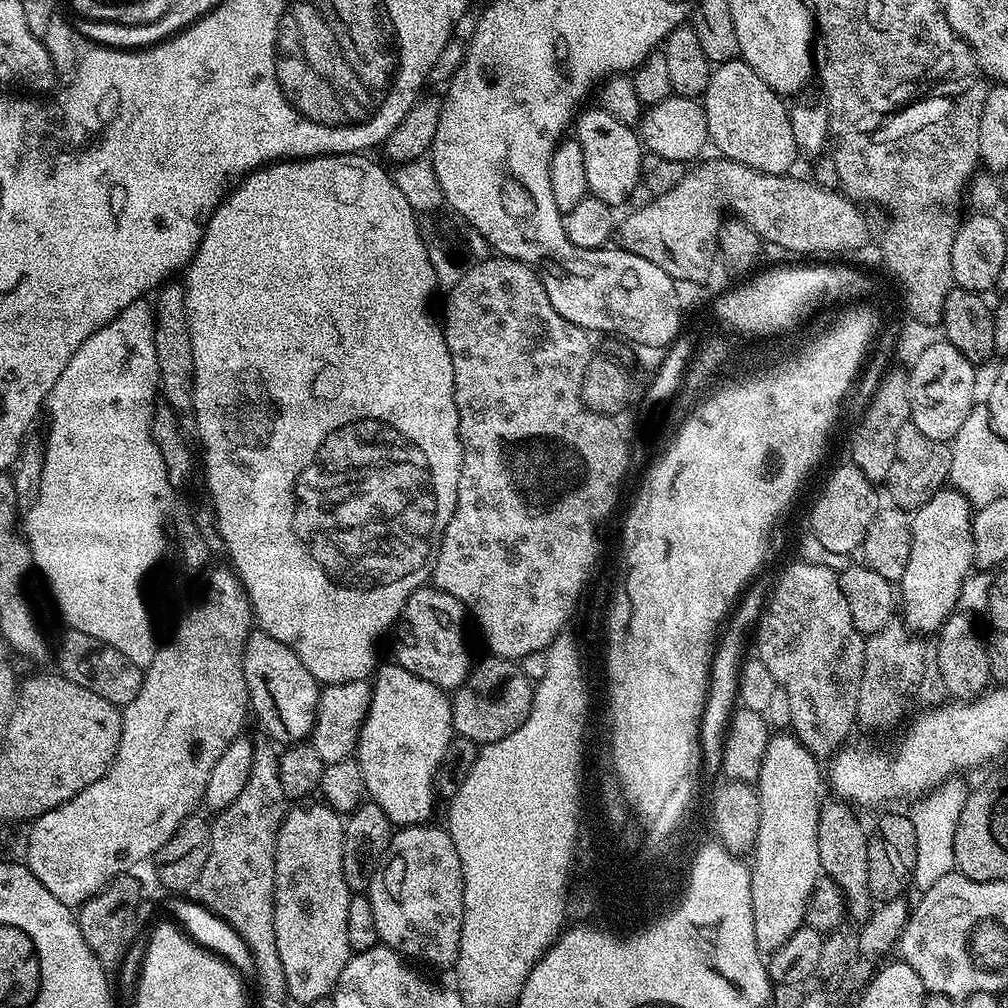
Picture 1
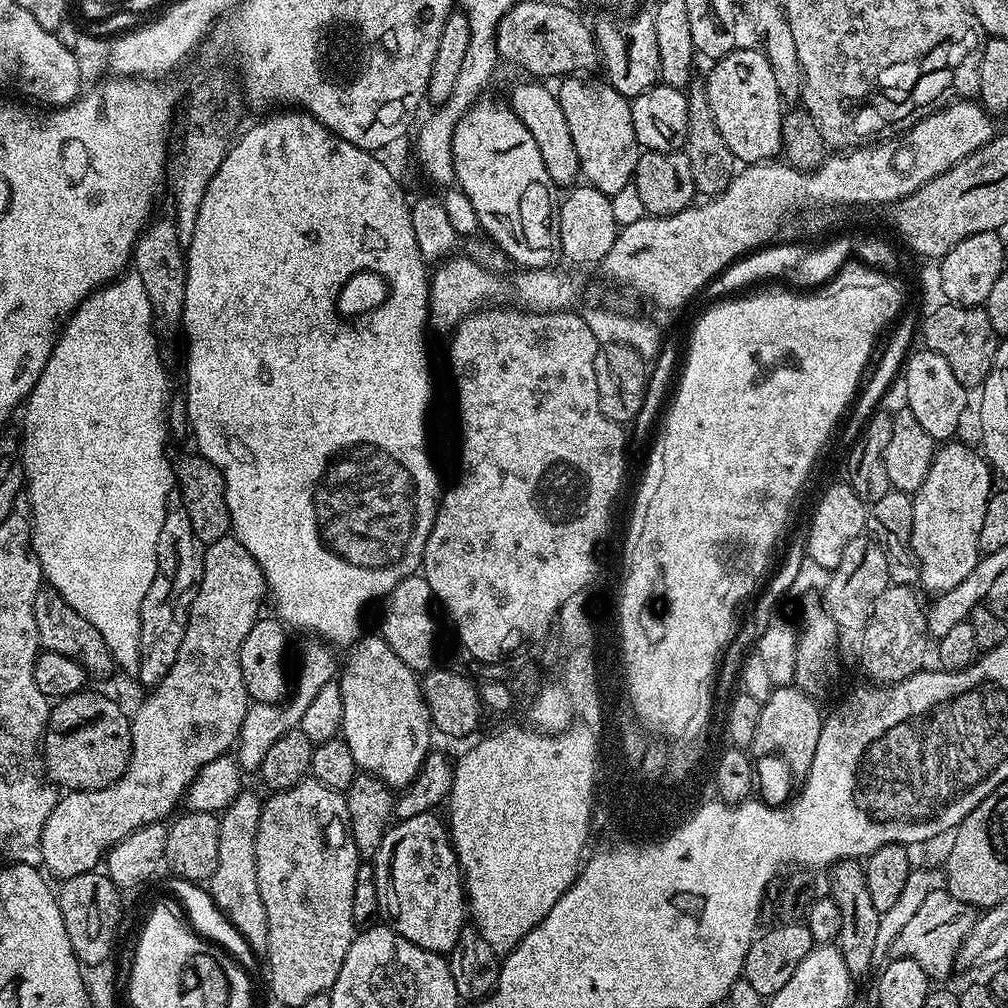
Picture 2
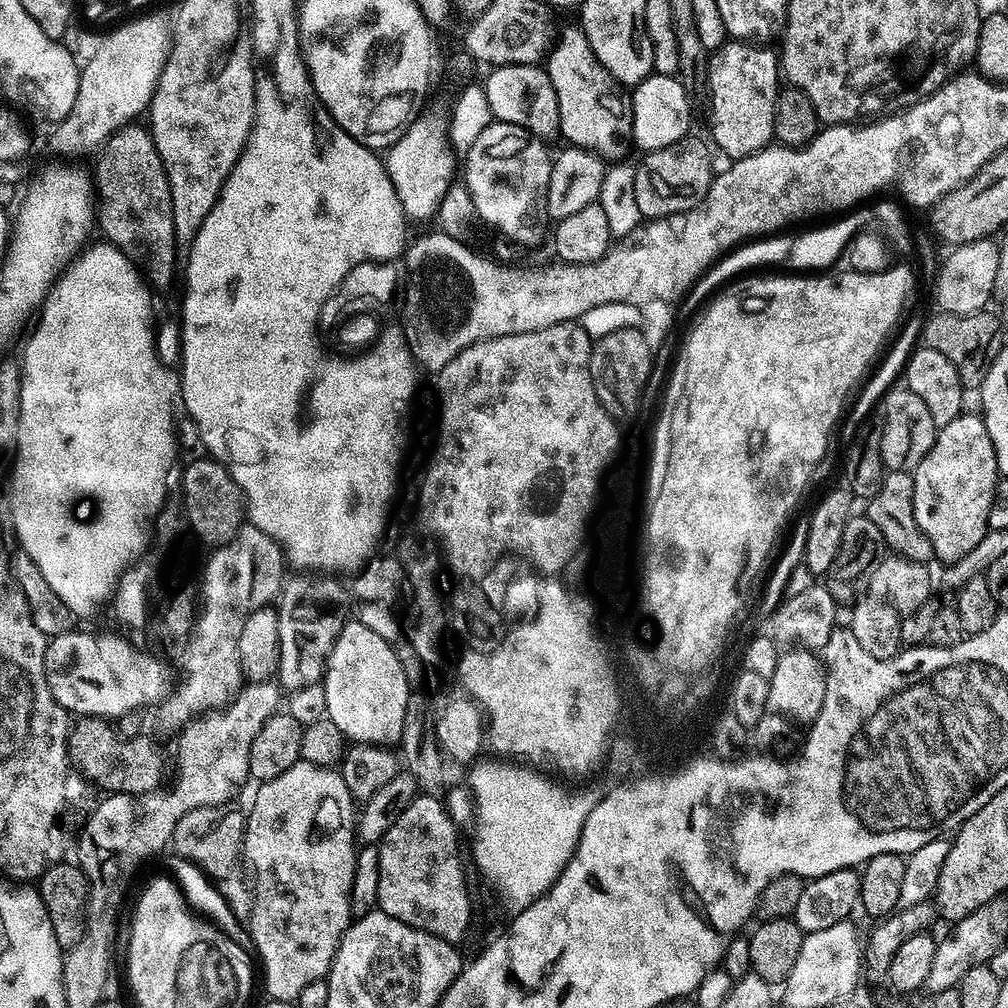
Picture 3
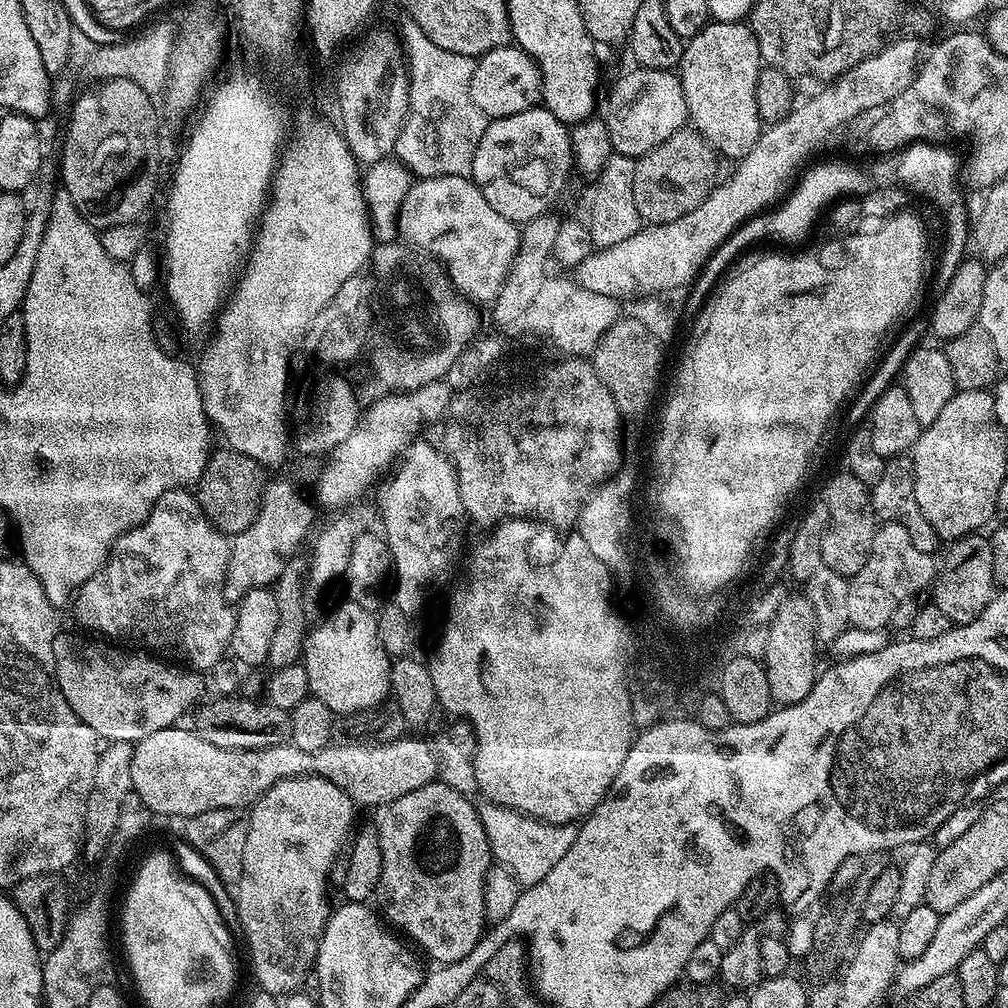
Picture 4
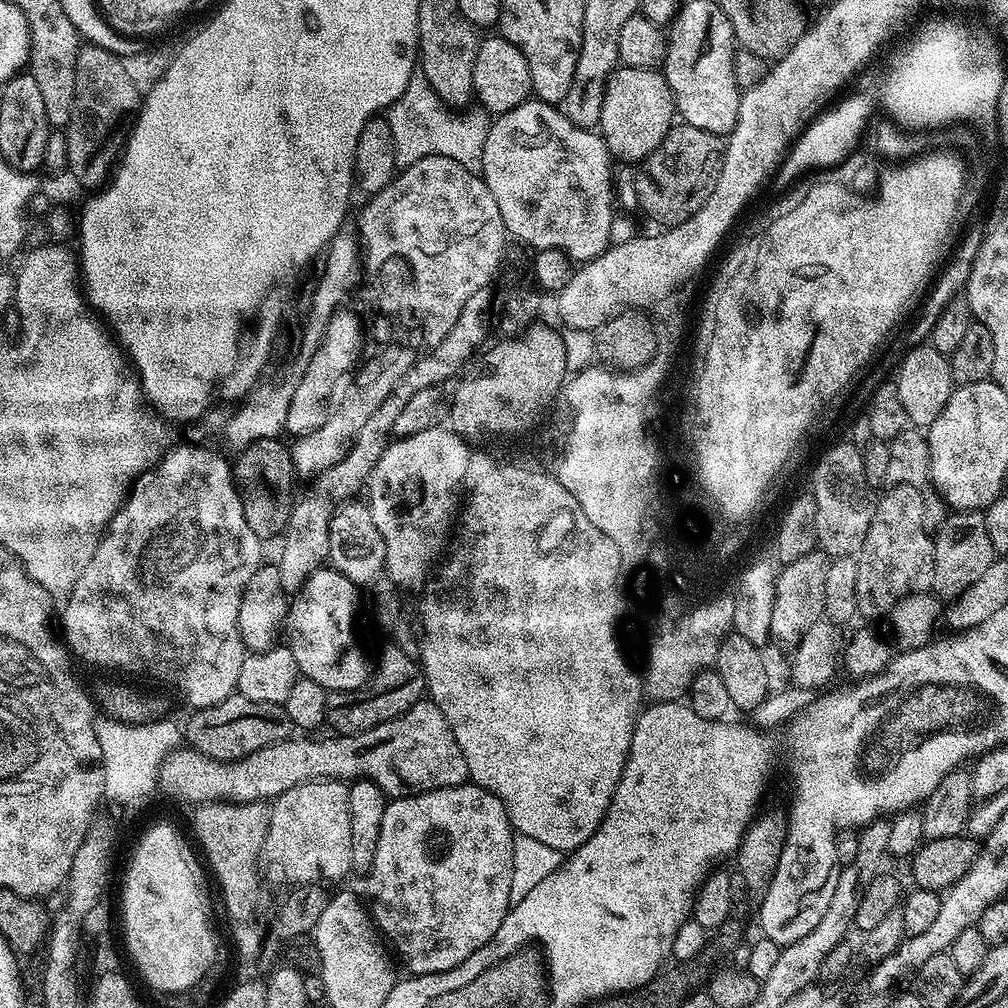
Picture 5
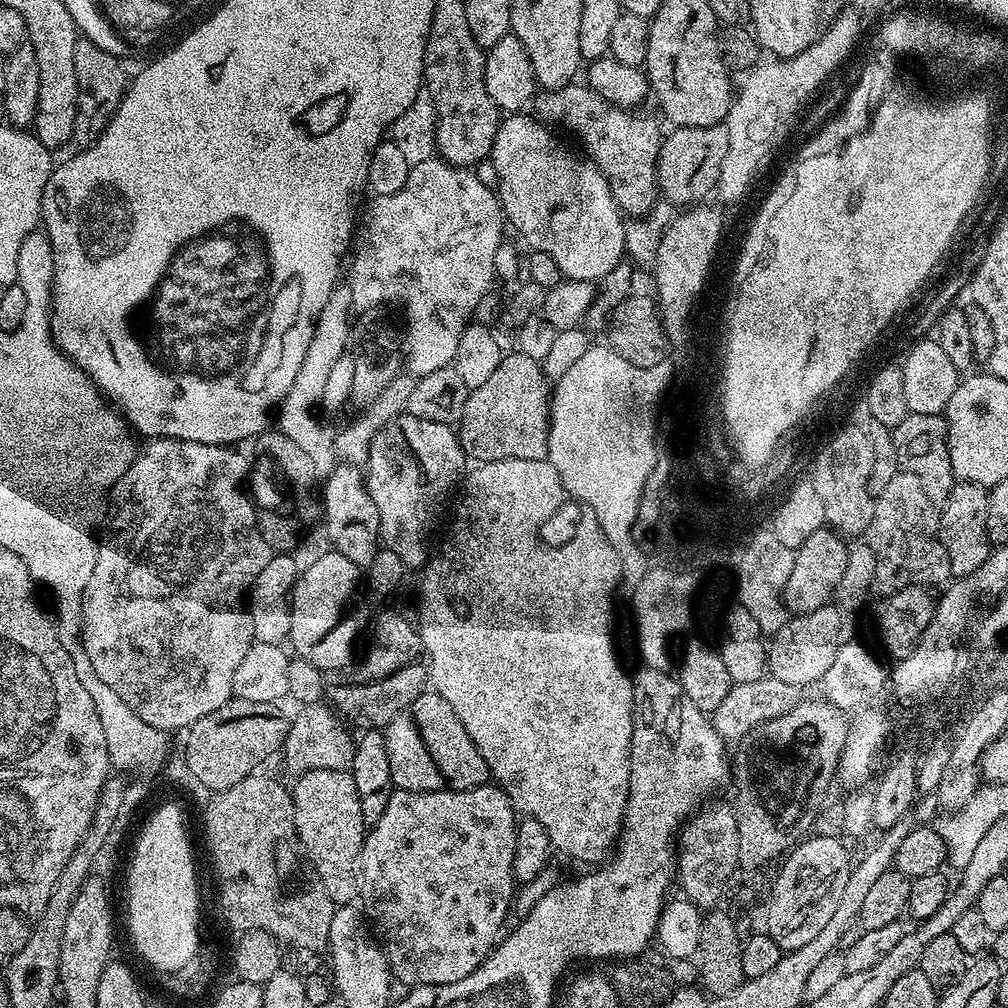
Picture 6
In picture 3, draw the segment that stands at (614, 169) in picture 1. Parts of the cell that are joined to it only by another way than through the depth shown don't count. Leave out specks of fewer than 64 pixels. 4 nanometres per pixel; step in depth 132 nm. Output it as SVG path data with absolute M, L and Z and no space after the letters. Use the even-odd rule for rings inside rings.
M572 26L572 28L564 28L560 32L560 41L553 43L551 45L550 51L547 53L546 56L546 71L548 77L550 78L550 82L554 86L554 94L558 98L558 118L560 119L560 130L559 135L561 137L565 136L567 143L571 145L573 148L586 148L592 151L596 151L599 153L600 156L605 158L620 158L623 157L625 154L624 152L624 140L626 144L626 137L632 131L632 118L630 115L630 108L629 105L626 103L626 96L622 93L622 86L616 81L615 78L611 76L606 70L606 66L602 66L602 62L598 62L598 58L594 54L594 50L590 50L590 42L586 42L586 34L579 28L579 26Z

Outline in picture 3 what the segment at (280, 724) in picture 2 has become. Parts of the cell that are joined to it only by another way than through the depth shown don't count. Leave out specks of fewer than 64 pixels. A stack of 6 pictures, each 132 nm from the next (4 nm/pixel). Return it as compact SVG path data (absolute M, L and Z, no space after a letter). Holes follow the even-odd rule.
M304 570L300 576L289 575L278 593L278 642L280 643L279 685L291 694L300 688L323 681L324 668L328 665L330 650L338 642L346 623L344 603L349 593L335 580L335 575Z

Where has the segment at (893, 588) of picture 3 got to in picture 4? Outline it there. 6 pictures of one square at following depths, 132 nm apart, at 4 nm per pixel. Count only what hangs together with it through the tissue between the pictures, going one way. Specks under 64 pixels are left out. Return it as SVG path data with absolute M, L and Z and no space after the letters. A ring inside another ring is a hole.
M887 522L881 523L874 534L874 546L870 550L870 558L866 558L866 566L858 570L856 576L848 582L848 609L850 625L862 630L887 629L888 623L896 616L896 611L911 596L927 589L938 575L937 557L930 552L918 550L910 534L906 534L906 526L898 526Z

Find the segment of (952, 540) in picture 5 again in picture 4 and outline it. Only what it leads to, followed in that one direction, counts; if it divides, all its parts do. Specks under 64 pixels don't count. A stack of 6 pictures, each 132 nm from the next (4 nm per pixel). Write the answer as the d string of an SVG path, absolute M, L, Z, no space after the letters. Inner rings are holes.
M984 534L964 536L955 541L949 548L952 549L948 552L948 561L945 564L943 561L938 575L931 585L930 593L932 592L932 596L930 596L930 600L931 603L938 606L938 610L942 610L942 614L946 614L946 618L952 620L953 625L963 626L977 620L986 610L986 606L990 606L990 602L994 599L994 593L998 588L994 582L994 550L991 539Z

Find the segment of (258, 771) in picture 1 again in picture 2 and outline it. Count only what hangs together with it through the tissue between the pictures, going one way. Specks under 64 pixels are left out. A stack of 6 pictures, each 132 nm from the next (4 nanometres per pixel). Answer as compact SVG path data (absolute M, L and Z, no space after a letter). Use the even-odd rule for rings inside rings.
M244 790L234 802L219 813L218 866L206 889L222 912L242 934L257 954L268 951L270 926L266 922L266 906L262 906L262 894L258 890L258 866L256 865L256 835L260 821L261 797Z

